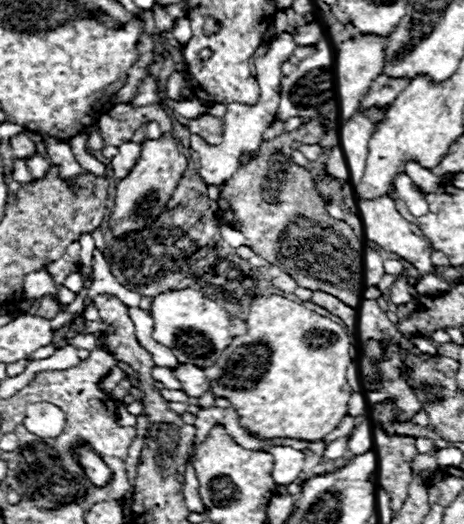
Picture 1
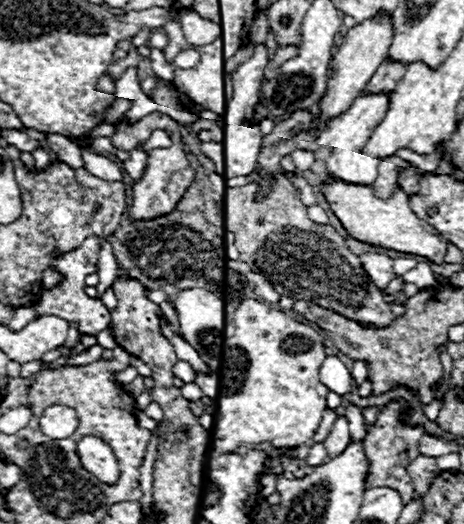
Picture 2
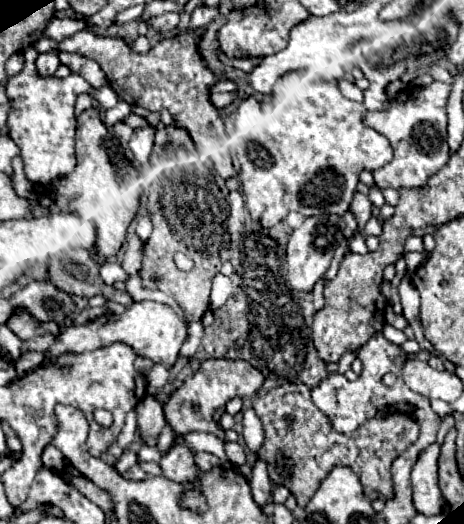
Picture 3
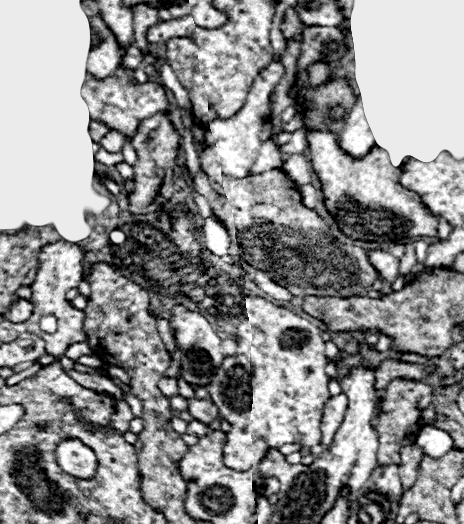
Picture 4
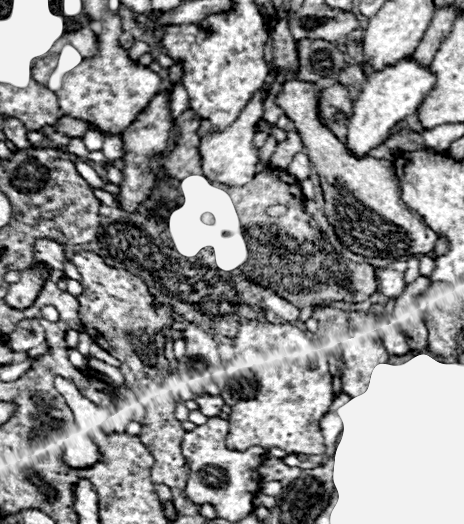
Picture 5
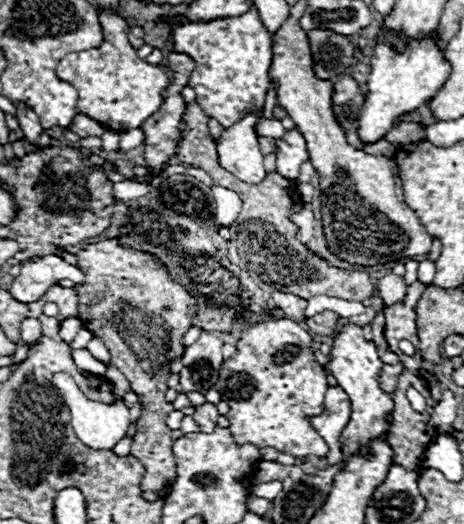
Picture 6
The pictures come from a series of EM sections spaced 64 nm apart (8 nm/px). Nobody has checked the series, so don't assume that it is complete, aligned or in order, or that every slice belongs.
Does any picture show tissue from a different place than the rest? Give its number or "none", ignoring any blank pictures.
none

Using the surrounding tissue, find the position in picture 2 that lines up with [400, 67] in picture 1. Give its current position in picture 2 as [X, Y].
[391, 64]

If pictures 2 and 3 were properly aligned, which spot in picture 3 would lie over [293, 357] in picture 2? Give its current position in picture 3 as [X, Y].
[270, 150]

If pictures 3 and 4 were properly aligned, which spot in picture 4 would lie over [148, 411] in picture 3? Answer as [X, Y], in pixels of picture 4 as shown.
[172, 109]

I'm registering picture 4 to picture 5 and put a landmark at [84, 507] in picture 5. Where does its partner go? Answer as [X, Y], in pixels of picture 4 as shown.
[80, 514]

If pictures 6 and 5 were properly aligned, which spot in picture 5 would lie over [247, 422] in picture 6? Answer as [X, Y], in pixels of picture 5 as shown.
[253, 421]

